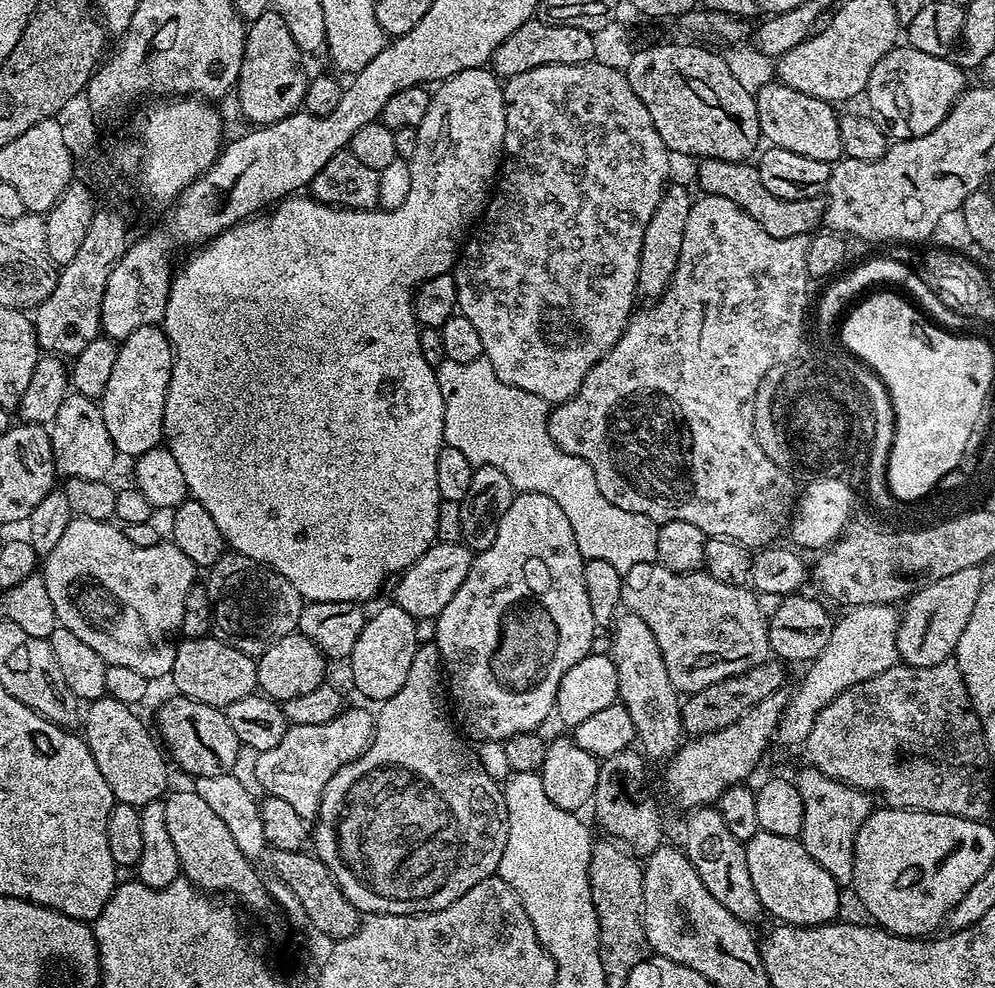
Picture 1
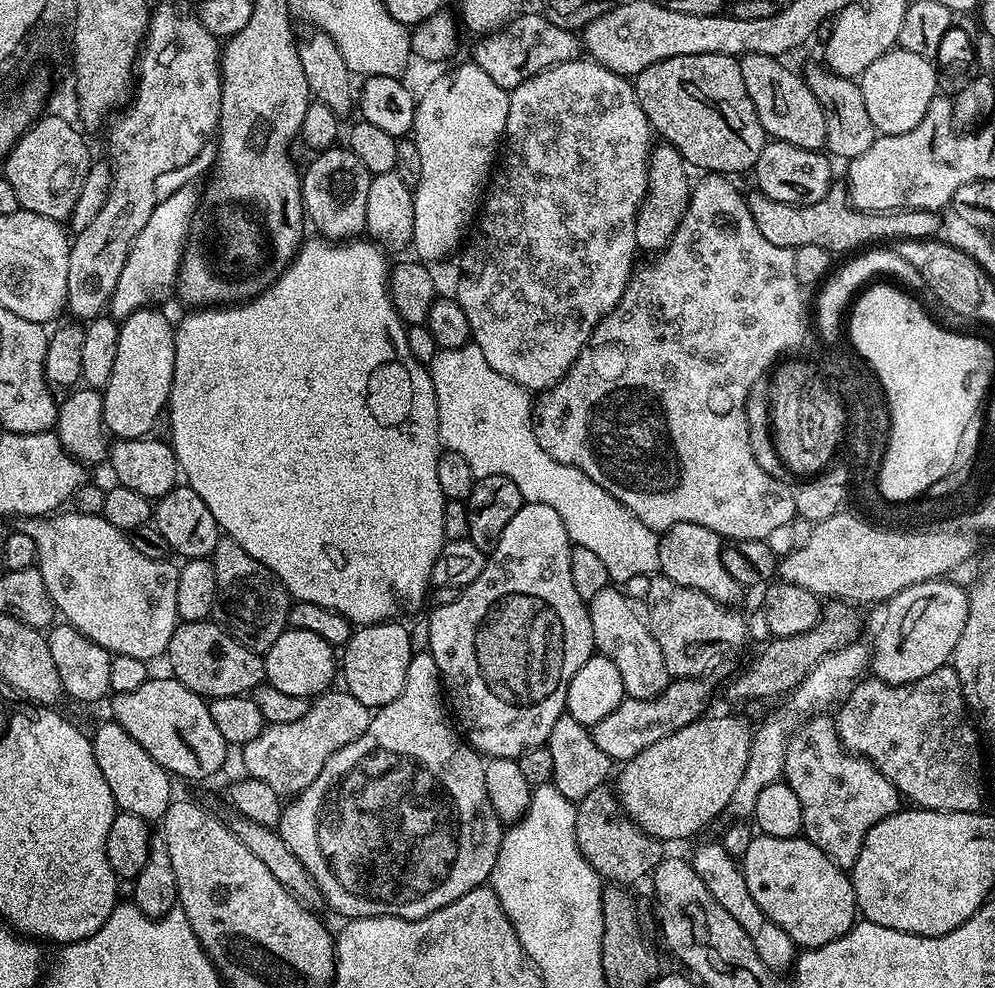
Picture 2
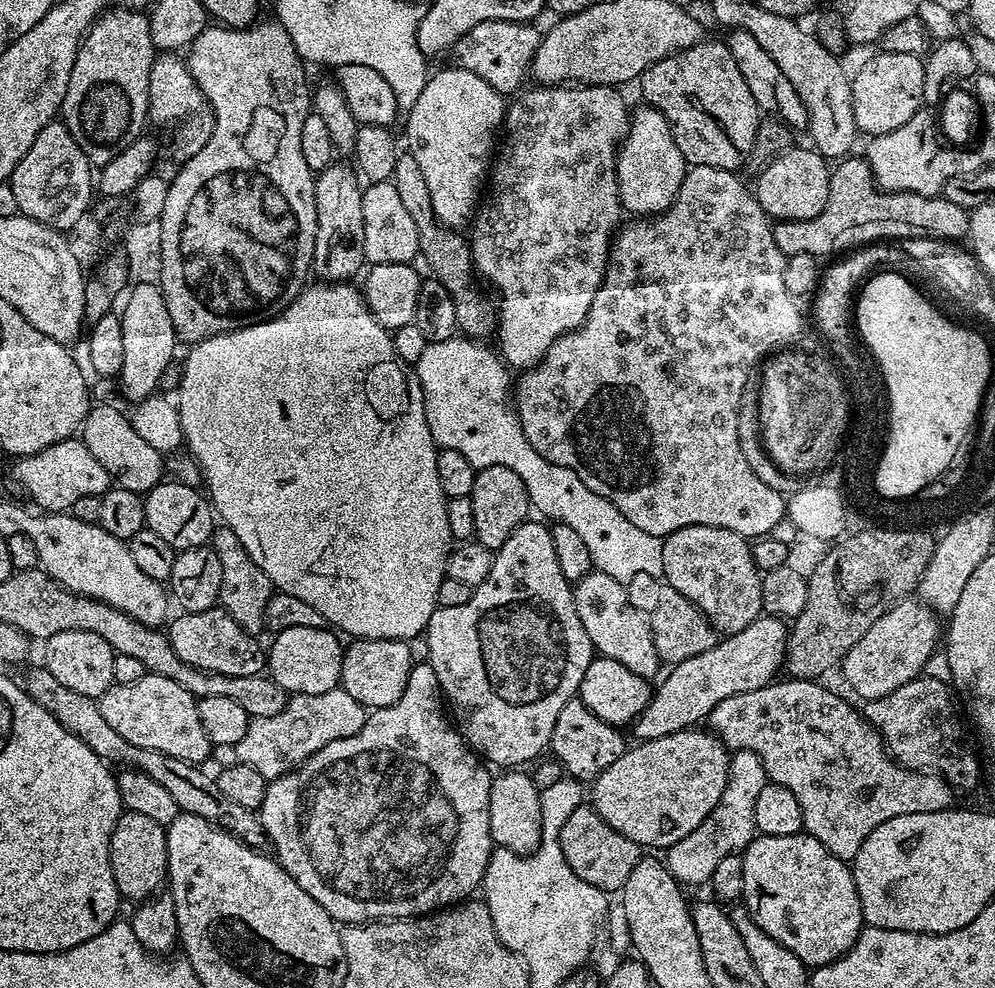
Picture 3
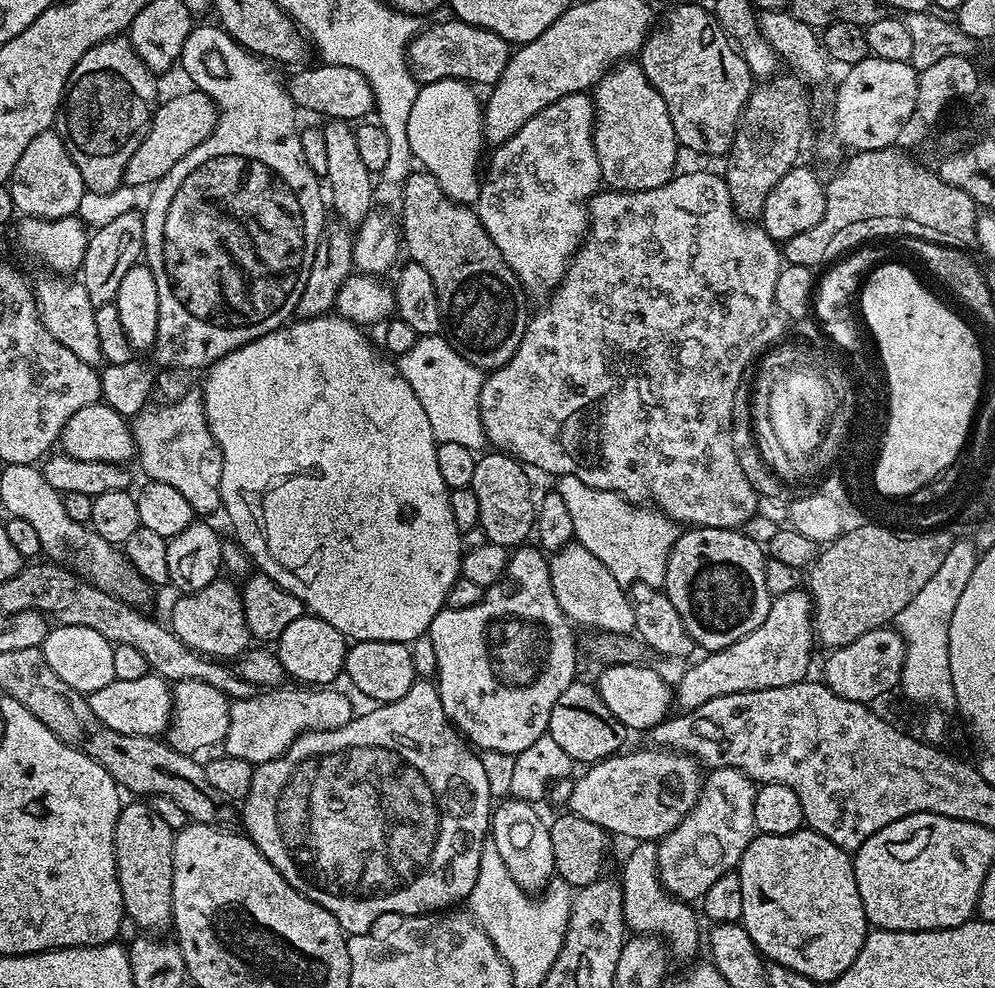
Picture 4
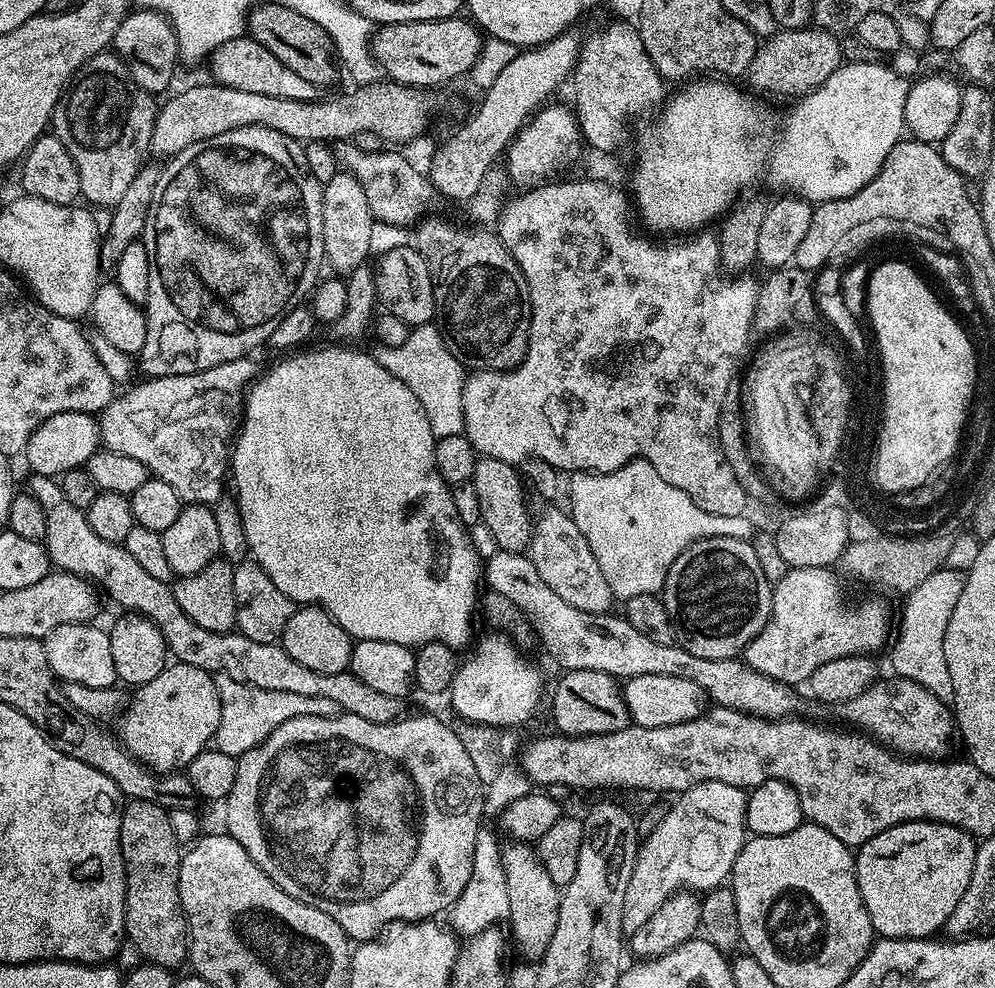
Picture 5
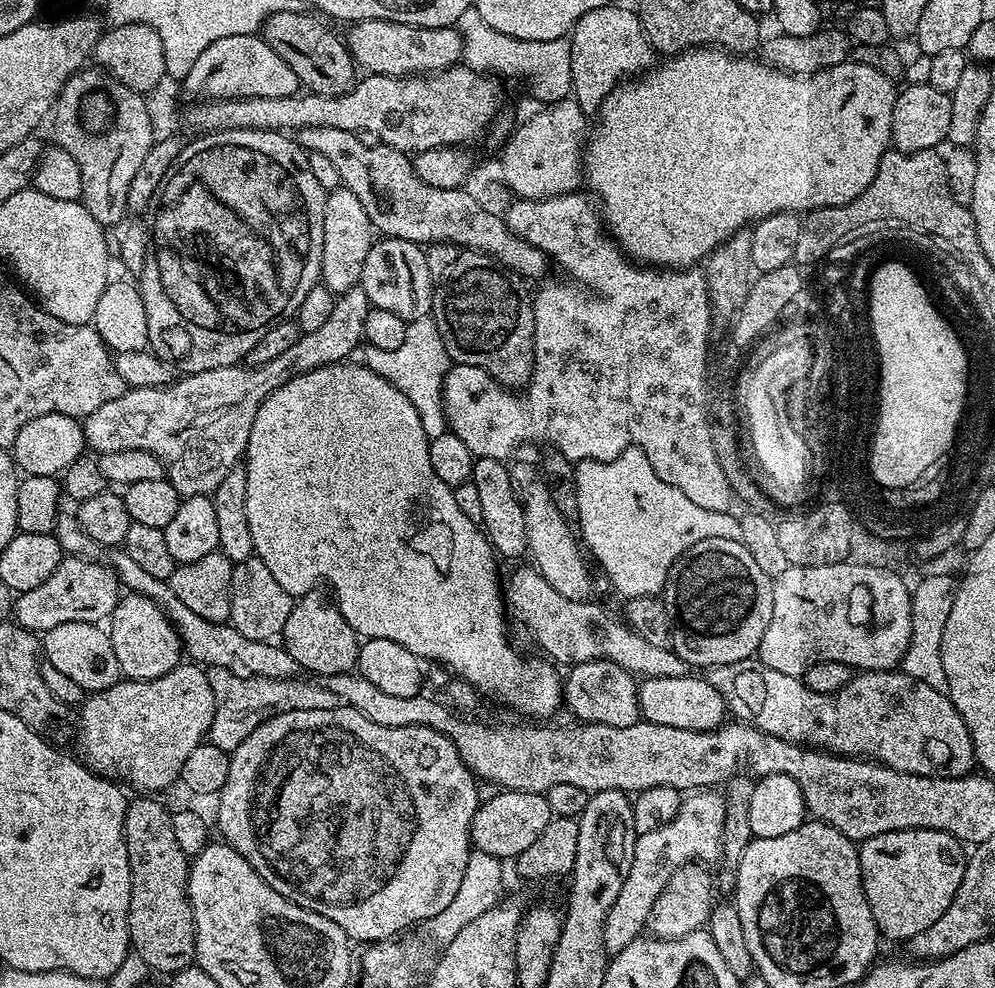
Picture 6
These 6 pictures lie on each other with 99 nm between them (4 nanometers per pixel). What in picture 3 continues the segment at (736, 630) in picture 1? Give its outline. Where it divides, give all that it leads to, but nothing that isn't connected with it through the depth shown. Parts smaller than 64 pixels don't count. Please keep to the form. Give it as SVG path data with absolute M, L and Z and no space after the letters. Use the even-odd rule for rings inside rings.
M634 574L634 578L627 581L626 587L628 601L648 620L654 650L658 650L665 665L686 662L686 658L706 654L706 650L710 650L710 646L716 644L718 633L708 623L708 619L692 602L682 598L682 594L678 594L678 590L674 590L674 586L670 586L663 578L650 574Z

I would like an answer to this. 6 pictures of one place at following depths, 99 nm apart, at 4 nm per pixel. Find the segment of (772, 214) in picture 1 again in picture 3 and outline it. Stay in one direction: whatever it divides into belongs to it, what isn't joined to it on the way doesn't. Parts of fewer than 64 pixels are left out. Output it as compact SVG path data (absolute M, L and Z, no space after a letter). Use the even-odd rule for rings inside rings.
M856 154L841 159L831 169L831 174L830 198L826 210L822 210L818 218L782 220L772 224L774 246L785 258L794 254L836 258L861 246L887 241L887 236L927 236L956 242L968 235L969 209L945 200L940 194L923 196L913 192L886 192L872 177L867 159L860 157L859 160Z

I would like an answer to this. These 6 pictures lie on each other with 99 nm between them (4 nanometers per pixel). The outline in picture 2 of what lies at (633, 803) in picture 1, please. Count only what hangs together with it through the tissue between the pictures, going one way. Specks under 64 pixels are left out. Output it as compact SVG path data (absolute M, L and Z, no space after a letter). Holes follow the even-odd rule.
M607 783L599 784L576 804L576 841L578 850L590 866L608 882L631 886L635 880L651 877L666 858L665 845L646 834L629 818L620 798Z

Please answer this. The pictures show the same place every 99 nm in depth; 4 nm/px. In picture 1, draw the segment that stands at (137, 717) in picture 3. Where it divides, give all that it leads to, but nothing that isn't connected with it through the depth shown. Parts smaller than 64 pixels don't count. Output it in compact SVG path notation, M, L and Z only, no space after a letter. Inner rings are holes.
M172 694L157 710L154 728L171 763L175 767L177 764L182 771L189 772L189 777L214 778L218 774L226 774L232 772L240 760L242 745L238 734L234 734L230 722L226 722L223 711L214 706L206 706L202 702Z

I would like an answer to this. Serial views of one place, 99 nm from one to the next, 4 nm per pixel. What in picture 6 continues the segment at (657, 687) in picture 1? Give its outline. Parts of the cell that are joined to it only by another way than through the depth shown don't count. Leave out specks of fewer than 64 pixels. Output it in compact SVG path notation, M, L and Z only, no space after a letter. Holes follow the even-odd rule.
M539 479L519 481L518 484L518 495L526 514L527 555L532 556L531 563L542 574L542 578L546 578L546 582L558 590L558 594L571 600L588 600L594 592L594 576L592 572L588 573L589 561L585 549L573 525L555 506L547 479Z

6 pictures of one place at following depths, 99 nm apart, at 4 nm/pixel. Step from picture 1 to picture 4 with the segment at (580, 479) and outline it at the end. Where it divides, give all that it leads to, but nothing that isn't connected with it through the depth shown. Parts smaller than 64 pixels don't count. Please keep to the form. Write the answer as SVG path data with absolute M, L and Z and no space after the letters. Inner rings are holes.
M440 334L417 336L414 347L399 356L398 367L402 378L406 378L414 394L418 394L418 402L422 402L422 410L426 410L426 419L430 421L430 430L434 430L437 444L458 442L473 450L485 447L480 417L480 395L485 373L481 369L466 362L466 358L462 358L452 343ZM573 476L558 480L558 491L570 512L575 543L586 546L619 584L660 588L666 578L666 566L678 535L677 521L655 506L632 504L617 492L586 486Z

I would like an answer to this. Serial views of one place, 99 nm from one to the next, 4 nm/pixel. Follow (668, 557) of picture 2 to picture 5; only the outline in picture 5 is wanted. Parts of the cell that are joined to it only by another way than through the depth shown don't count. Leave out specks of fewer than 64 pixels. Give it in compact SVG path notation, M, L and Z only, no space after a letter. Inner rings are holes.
M715 536L694 542L678 558L666 574L662 599L680 647L690 650L698 658L730 660L739 657L745 646L766 626L772 609L773 585L769 584L762 566L758 566L756 545L752 540Z

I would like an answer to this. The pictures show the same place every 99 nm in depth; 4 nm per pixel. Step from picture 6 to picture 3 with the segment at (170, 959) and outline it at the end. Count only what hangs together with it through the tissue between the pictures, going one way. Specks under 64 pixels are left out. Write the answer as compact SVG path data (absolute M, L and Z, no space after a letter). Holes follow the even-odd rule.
M121 811L108 843L108 853L114 882L125 901L143 902L165 887L168 879L168 834L165 825L143 814Z

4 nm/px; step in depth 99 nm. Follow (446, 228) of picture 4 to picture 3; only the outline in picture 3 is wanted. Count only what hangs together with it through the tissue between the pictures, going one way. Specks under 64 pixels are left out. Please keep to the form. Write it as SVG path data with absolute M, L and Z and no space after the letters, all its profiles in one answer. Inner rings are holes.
M404 150L397 155L394 174L391 182L402 197L410 218L418 226L420 235L420 256L422 260L432 267L431 275L440 281L442 286L454 298L454 314L456 315L456 327L465 337L477 342L484 342L488 335L495 333L498 328L498 312L486 297L480 293L481 285L478 283L477 273L472 267L472 250L467 239L460 237L461 233L449 230L437 221L432 213L432 199L430 190L426 186L426 178L422 174L422 166L419 160L415 160L411 152Z

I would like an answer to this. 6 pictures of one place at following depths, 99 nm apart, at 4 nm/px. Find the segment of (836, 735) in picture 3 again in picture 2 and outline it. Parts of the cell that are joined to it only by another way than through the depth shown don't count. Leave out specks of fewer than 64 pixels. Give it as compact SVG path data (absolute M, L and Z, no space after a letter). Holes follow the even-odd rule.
M817 714L803 721L796 733L788 739L782 780L790 786L790 790L794 790L796 800L802 802L803 835L814 846L818 846L818 850L822 850L830 862L845 870L851 870L854 862L858 862L862 842L869 830L902 808L898 789L870 761L844 749L843 742L836 737L833 717L828 714Z

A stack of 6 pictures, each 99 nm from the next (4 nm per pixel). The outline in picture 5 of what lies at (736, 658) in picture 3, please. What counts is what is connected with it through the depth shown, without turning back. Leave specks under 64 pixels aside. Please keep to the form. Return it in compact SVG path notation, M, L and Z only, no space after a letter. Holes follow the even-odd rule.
M789 568L788 572L774 585L772 590L772 609L770 610L770 618L766 622L766 626L762 626L762 630L751 642L745 646L742 659L745 664L753 668L758 674L762 674L766 678L772 678L778 682L789 686L803 685L806 678L810 678L810 674L814 674L814 670L818 670L818 666L822 666L822 662L834 662L834 658L842 658L843 656L856 656L859 654L870 654L874 652L874 648L880 648L884 644L884 616L875 608L874 605L868 604L865 608L847 608L844 600L840 597L840 588L836 584L836 580L832 577L833 573L827 568Z

